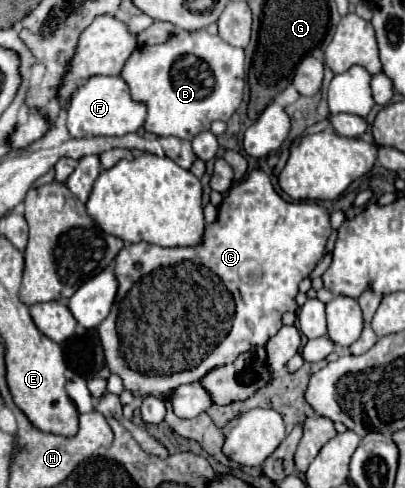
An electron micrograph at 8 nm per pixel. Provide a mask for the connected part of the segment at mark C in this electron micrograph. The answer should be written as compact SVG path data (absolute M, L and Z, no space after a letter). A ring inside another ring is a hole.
M260 169L252 171L248 181L234 185L222 199L222 203L218 205L218 219L212 225L206 225L206 233L200 245L196 247L174 247L174 249L166 249L160 245L152 245L152 243L136 243L136 245L126 245L118 255L116 255L116 265L114 265L114 273L118 279L118 293L114 299L114 305L110 309L110 315L96 327L100 343L104 347L104 361L110 369L110 373L116 373L122 383L124 389L128 389L130 393L134 393L134 397L146 397L152 393L158 393L160 397L168 399L170 395L174 395L176 387L184 385L184 383L194 383L200 381L208 371L212 371L214 367L232 363L238 355L252 351L254 347L264 347L268 343L270 337L274 337L278 333L278 329L282 327L282 315L286 311L296 311L296 293L298 293L298 283L310 275L310 271L316 267L316 263L322 259L324 253L324 245L330 237L332 229L330 229L330 217L326 213L324 207L320 207L318 203L288 203L284 201L272 187L268 175ZM222 285L226 287L226 291L232 295L234 307L228 303L222 303Z

